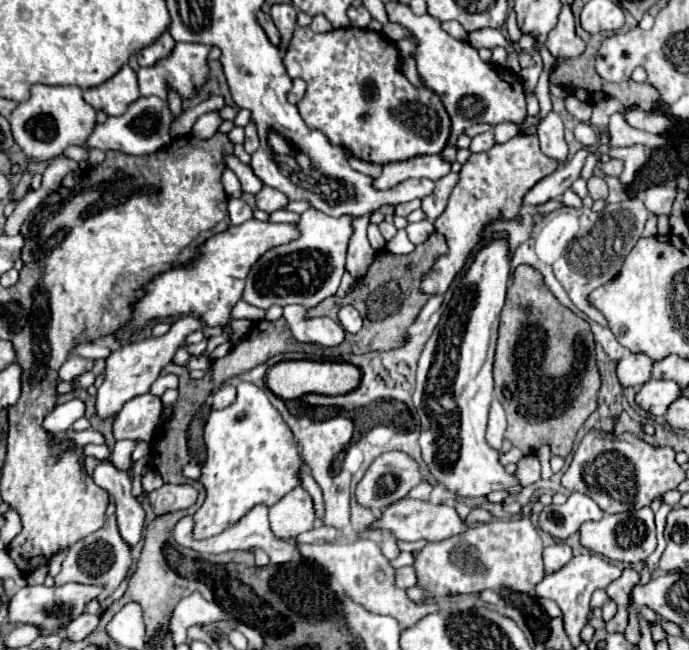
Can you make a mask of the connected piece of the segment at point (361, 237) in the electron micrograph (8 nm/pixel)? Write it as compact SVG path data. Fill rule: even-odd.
M367 213L363 217L353 217L353 221L351 221L353 235L349 237L349 243L347 243L347 271L355 279L361 279L365 275L367 267L371 265L371 261L375 259L375 251L367 241L369 217L371 217L371 213Z

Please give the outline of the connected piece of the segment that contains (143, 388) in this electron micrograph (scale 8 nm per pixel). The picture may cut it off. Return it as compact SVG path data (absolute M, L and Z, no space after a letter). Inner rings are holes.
M181 317L179 321L175 321L171 325L171 331L159 339L143 339L143 341L133 341L129 345L125 345L123 349L117 349L115 353L111 353L107 357L107 367L105 367L105 379L97 391L97 415L101 419L109 419L115 417L115 413L119 413L119 409L123 409L123 405L127 401L131 401L137 395L143 395L151 389L151 385L157 379L157 373L163 371L165 365L171 363L175 351L179 347L183 347L185 337L189 333L193 333L195 329L201 329L201 321L197 317Z

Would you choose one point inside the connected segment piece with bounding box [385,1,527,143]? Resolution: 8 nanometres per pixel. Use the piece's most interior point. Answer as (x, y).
(473, 91)

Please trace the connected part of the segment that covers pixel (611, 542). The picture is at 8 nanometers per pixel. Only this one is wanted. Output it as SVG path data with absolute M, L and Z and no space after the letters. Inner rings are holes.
M643 507L637 511L625 511L615 515L603 515L601 521L587 521L581 527L581 543L593 553L601 553L609 559L621 563L639 563L645 561L657 547L655 539L655 519L651 507Z

